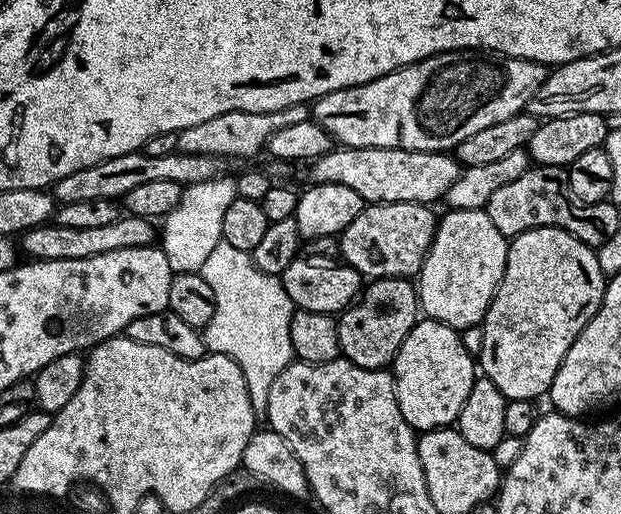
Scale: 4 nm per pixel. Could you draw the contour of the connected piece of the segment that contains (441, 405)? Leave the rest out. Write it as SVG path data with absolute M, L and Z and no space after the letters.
M419 319L394 357L392 372L400 415L406 422L416 431L445 429L457 422L460 407L464 407L464 399L472 391L476 361L464 347L459 330L439 321Z

